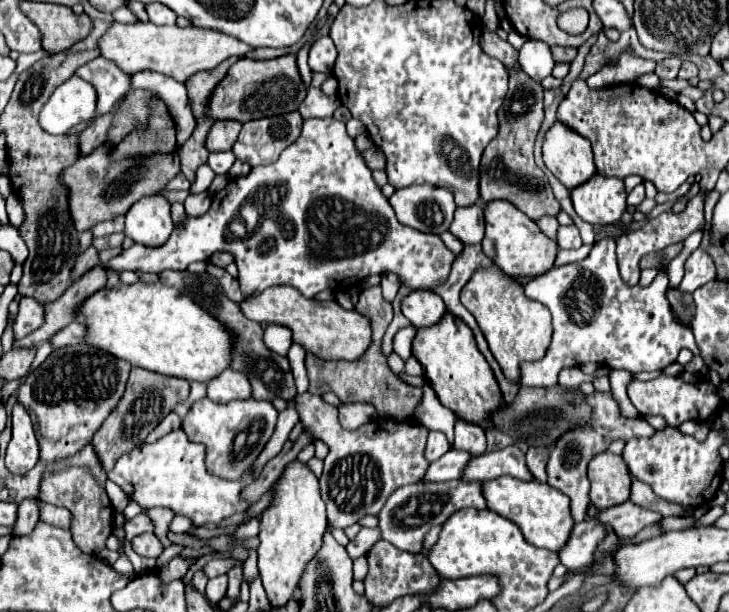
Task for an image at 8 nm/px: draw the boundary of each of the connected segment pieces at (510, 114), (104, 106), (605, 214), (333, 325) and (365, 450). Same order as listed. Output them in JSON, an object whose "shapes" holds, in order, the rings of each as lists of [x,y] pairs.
{"shapes":[[[[485,30],[481,48],[489,56],[499,58],[511,70],[509,92],[505,96],[503,108],[499,108],[499,122],[501,122],[499,132],[495,140],[487,144],[481,158],[481,184],[479,184],[481,200],[483,202],[495,198],[507,200],[513,206],[517,206],[521,212],[525,212],[531,220],[539,220],[541,216],[557,216],[561,212],[561,206],[555,200],[545,174],[537,168],[533,160],[533,142],[543,122],[543,88],[539,82],[529,80],[525,72],[515,72],[513,64],[517,60],[517,52],[509,42],[501,40],[497,34]]],[[[103,56],[81,66],[77,70],[77,74],[83,80],[87,80],[97,92],[97,110],[95,110],[93,120],[111,112],[111,108],[115,106],[119,96],[123,96],[127,92],[127,88],[131,88],[131,74],[123,72],[115,62],[103,58]]],[[[593,174],[585,184],[571,190],[571,202],[579,218],[589,224],[613,224],[625,212],[627,192],[623,180]]],[[[273,286],[255,298],[245,298],[241,310],[249,320],[287,326],[293,332],[293,342],[323,360],[359,360],[371,346],[371,324],[367,316],[357,310],[345,310],[337,302],[307,300],[291,286]]],[[[303,392],[295,396],[295,410],[303,430],[311,434],[311,442],[323,440],[329,446],[323,476],[319,478],[321,498],[327,504],[327,520],[331,528],[347,528],[363,516],[377,516],[387,496],[405,486],[423,480],[429,462],[423,456],[429,430],[419,424],[399,424],[391,418],[377,418],[357,430],[345,430],[339,424],[337,408],[325,404],[321,396]]]]}

